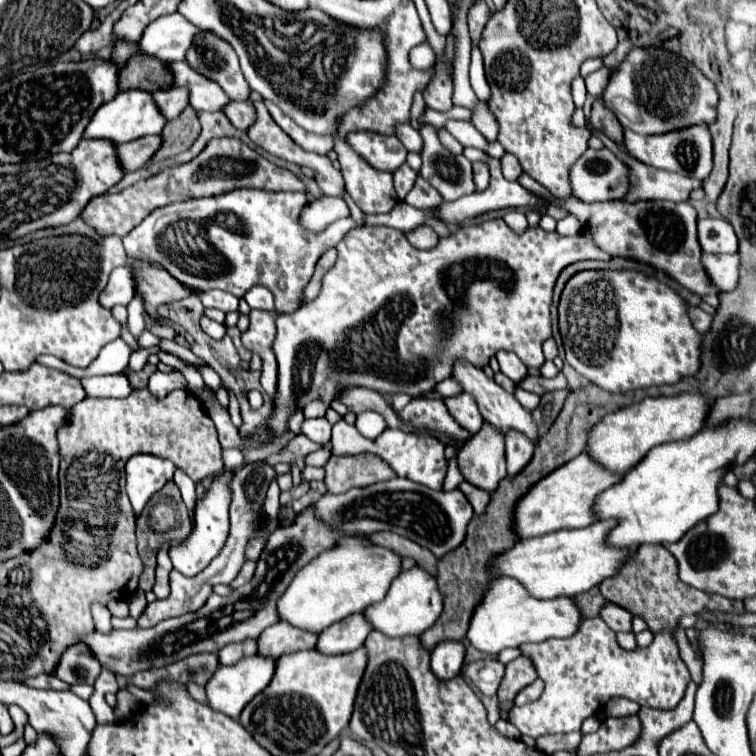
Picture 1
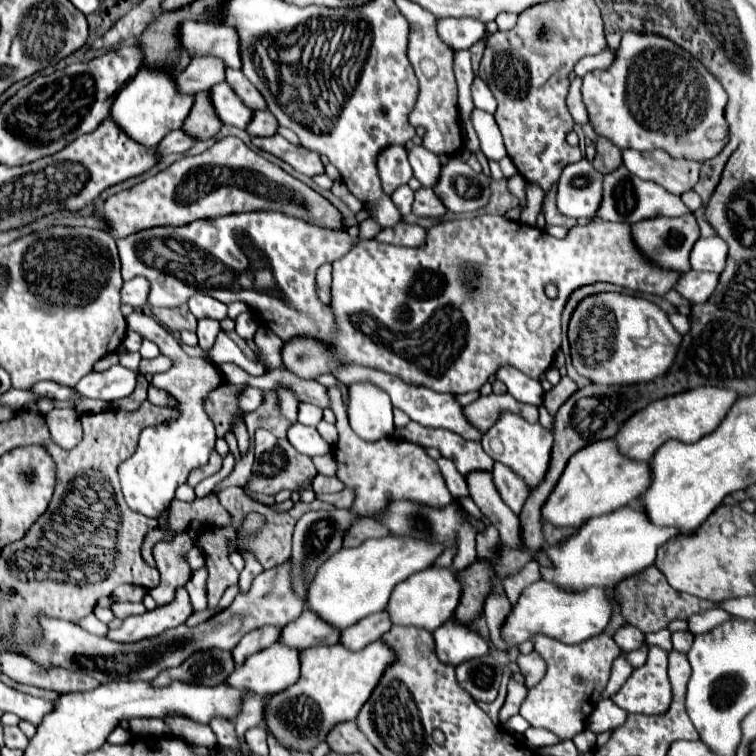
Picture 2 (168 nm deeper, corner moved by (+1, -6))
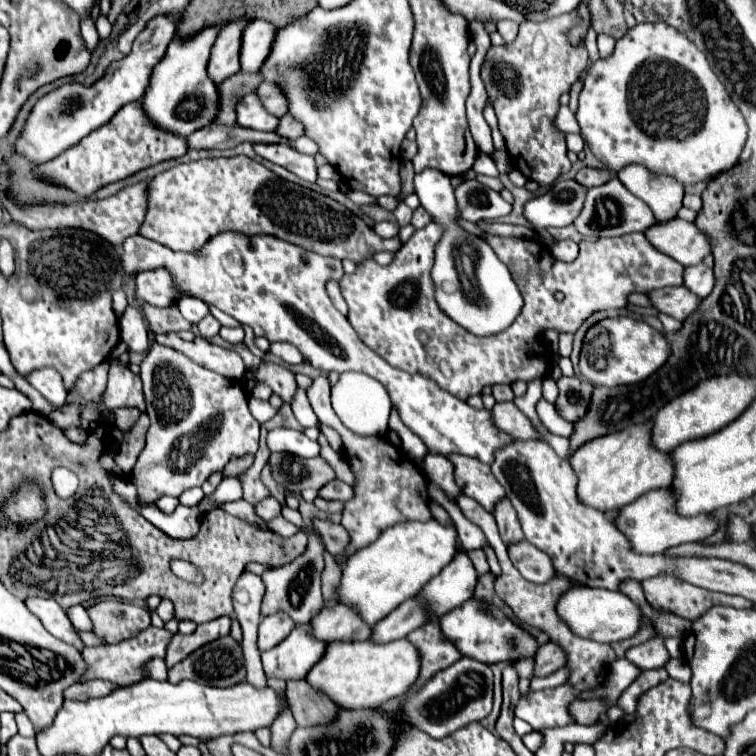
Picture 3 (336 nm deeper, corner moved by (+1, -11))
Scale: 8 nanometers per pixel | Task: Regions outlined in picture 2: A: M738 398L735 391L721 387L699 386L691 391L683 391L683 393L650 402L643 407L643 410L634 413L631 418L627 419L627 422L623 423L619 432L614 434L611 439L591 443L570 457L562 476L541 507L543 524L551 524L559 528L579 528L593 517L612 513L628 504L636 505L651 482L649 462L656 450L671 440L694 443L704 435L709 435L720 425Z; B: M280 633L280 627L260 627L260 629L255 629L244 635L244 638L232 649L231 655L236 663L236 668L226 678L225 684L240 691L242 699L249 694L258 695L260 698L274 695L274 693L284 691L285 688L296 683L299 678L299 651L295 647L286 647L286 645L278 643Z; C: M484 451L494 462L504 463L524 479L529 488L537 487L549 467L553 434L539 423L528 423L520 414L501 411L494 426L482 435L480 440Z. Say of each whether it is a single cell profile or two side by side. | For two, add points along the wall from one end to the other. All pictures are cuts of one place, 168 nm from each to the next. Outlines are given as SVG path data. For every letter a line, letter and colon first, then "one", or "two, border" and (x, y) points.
A: two, border (611, 438), (611, 441), (620, 453), (632, 460), (648, 463)
B: two, border (277, 642), (262, 650), (258, 650), (254, 654), (250, 654), (236, 666)
C: one

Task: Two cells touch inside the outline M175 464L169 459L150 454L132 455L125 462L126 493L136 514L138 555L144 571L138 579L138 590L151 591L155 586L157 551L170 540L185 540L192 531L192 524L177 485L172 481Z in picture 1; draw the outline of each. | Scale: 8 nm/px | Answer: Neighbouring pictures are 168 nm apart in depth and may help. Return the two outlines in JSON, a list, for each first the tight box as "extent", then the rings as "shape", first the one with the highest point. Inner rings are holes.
[{"extent":[125,454,175,516],"shape":[[[150,454],[132,455],[125,462],[126,493],[136,516],[141,515],[155,493],[169,484],[175,470],[169,459]]]},{"extent":[136,481,192,592],"shape":[[[174,481],[164,485],[159,492],[155,493],[151,500],[145,505],[141,515],[136,516],[136,538],[138,544],[138,555],[143,562],[144,571],[138,579],[138,590],[142,592],[151,591],[155,586],[157,551],[161,545],[170,540],[185,540],[192,531],[192,524],[185,503]]]}]

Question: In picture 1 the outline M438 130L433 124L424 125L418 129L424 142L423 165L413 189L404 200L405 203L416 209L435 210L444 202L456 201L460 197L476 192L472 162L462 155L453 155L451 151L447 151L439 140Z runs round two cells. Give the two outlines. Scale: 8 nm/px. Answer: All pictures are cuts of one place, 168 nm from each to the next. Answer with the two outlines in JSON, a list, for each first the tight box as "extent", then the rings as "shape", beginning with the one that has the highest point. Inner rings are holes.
[{"extent":[418,124,476,202],"shape":[[[433,124],[418,129],[424,142],[419,177],[427,180],[444,202],[452,202],[476,192],[472,162],[447,151],[439,140],[438,130]]]},{"extent":[405,177,444,210],"shape":[[[418,177],[411,192],[406,195],[405,203],[416,209],[435,210],[444,203],[439,192],[428,184],[427,180]]]}]

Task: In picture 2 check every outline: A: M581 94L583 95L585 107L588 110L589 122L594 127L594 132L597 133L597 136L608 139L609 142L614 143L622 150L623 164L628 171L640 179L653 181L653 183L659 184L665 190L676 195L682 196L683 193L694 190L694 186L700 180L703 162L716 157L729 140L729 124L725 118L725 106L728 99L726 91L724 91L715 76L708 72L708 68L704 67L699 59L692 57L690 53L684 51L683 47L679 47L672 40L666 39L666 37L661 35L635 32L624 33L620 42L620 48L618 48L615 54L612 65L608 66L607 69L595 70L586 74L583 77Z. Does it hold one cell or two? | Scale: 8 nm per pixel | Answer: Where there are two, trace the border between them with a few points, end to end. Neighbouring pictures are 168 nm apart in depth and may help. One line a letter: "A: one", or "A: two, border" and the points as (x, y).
A: two, border (622, 150), (627, 147), (637, 150), (662, 149), (673, 157), (690, 158), (702, 162)

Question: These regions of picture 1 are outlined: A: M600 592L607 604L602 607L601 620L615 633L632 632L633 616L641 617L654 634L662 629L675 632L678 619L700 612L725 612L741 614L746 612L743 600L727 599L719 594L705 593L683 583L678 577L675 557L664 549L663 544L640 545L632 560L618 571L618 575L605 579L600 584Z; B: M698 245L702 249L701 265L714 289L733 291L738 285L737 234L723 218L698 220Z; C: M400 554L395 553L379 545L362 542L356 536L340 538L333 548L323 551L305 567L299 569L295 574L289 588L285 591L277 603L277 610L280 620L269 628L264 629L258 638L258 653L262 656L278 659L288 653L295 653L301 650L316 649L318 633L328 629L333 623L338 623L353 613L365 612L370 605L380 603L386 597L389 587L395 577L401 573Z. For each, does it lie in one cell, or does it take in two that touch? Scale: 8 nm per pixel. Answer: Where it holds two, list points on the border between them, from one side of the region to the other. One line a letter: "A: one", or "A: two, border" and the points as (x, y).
A: two, border (608, 602), (626, 608), (633, 615)
B: two, border (736, 253), (704, 252), (702, 254)
C: two, border (280, 620), (286, 620), (299, 628), (317, 633)

